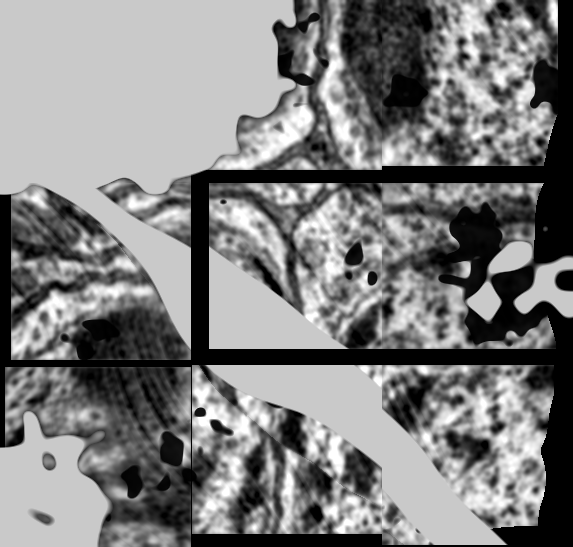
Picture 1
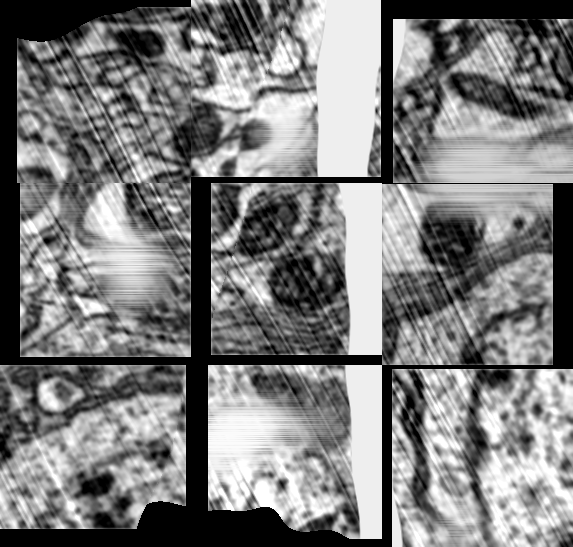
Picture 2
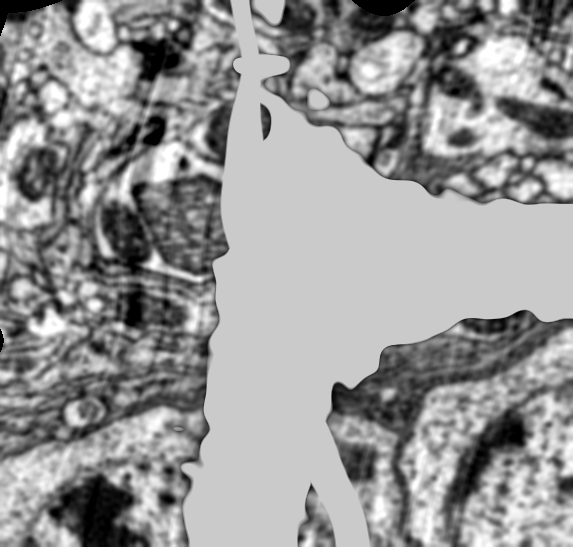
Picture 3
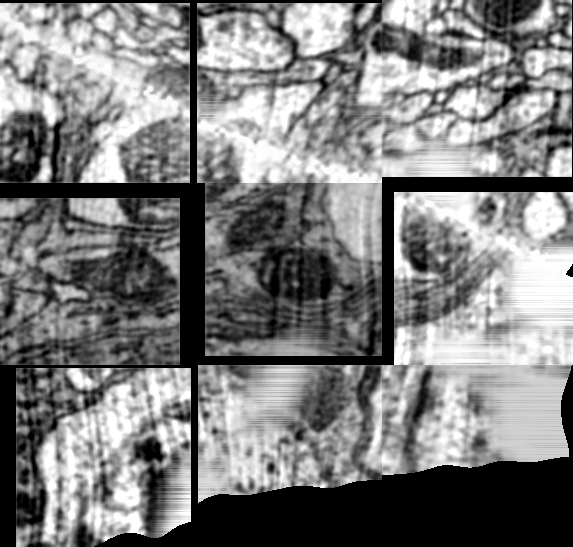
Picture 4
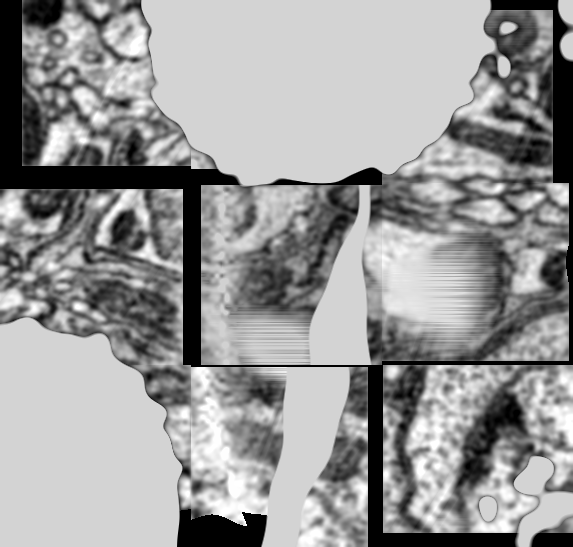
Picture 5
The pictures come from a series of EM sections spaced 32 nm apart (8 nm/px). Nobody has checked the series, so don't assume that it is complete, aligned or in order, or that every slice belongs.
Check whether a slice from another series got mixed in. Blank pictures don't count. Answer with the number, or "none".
1

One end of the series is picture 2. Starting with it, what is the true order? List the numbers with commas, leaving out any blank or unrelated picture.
2, 4, 5, 3

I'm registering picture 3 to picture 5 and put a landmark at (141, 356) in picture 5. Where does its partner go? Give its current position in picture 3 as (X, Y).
(166, 356)

